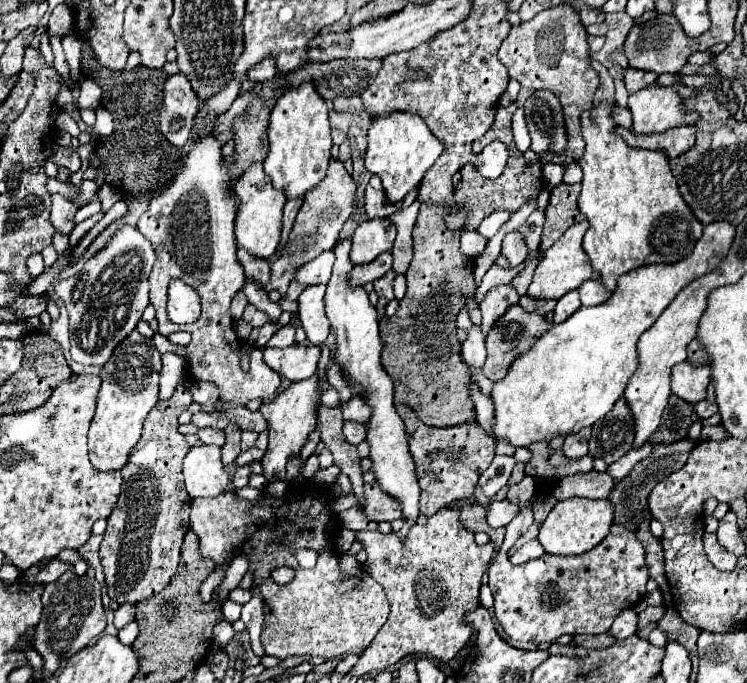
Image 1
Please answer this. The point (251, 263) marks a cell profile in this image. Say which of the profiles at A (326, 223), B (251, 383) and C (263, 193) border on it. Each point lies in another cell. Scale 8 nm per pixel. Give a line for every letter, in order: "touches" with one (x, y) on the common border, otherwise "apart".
A: touches (269, 275)
B: touches (240, 263)
C: touches (251, 253)

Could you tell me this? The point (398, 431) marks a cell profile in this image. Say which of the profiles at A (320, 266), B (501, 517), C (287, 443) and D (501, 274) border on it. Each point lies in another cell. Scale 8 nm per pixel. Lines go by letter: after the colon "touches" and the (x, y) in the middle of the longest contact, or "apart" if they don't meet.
A: touches (332, 266)
B: apart
C: apart
D: apart

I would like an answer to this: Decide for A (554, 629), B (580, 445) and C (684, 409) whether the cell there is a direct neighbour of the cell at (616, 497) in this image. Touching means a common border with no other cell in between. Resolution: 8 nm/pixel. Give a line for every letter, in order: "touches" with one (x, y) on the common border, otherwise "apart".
A: touches (640, 543)
B: apart
C: touches (670, 443)

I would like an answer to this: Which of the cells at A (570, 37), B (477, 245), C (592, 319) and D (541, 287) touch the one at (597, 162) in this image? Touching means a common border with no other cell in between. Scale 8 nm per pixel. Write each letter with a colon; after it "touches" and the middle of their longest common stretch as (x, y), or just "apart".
A: touches (581, 131)
B: apart
C: touches (660, 262)
D: touches (584, 250)

